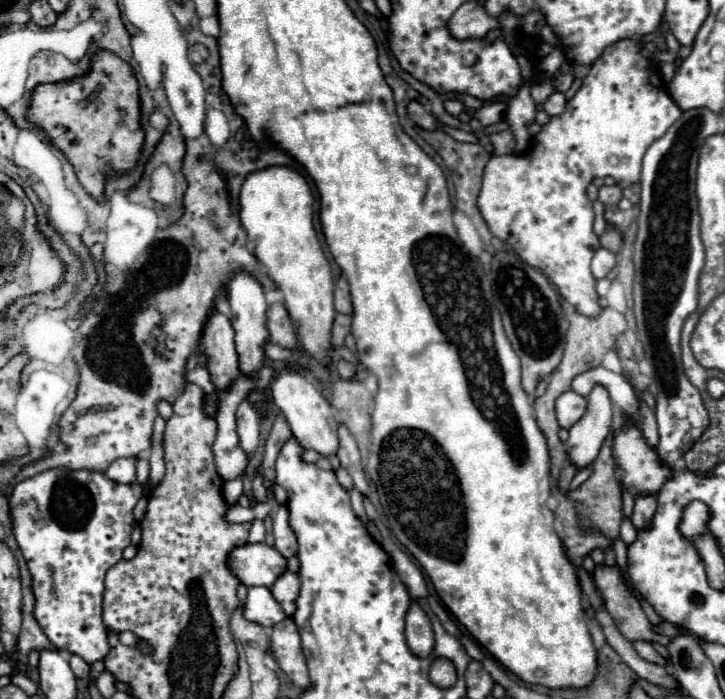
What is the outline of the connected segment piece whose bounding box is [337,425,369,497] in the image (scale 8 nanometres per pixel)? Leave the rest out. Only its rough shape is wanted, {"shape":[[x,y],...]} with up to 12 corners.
{"shape":[[339,425],[341,467],[353,477],[355,489],[367,497],[361,457],[353,435]]}

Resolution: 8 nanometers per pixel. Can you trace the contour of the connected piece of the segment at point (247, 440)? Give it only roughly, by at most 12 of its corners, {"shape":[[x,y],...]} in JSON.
{"shape":[[249,401],[237,409],[237,435],[251,459],[259,447],[259,415]]}

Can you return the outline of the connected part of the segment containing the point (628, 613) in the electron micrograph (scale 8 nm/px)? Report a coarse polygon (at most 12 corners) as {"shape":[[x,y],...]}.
{"shape":[[595,571],[605,607],[629,641],[657,641],[619,571]]}

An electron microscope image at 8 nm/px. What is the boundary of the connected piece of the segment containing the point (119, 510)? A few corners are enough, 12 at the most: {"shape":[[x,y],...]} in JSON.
{"shape":[[51,469],[9,499],[35,619],[89,665],[109,653],[105,573],[139,483]]}

